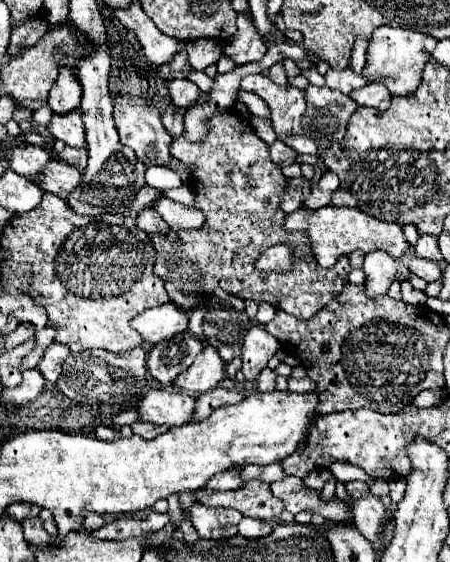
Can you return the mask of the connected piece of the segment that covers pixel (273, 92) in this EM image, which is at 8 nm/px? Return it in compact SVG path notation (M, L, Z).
M244 75L240 81L240 89L256 93L262 97L272 113L272 125L276 135L300 135L300 117L306 109L304 89L297 87L280 87L268 77Z

